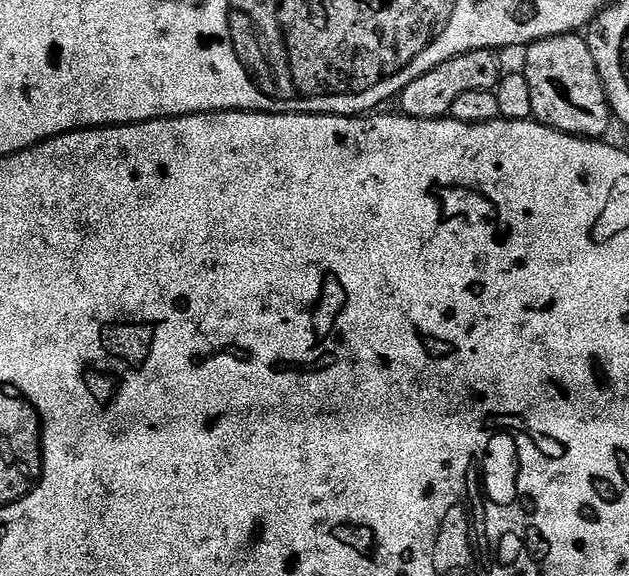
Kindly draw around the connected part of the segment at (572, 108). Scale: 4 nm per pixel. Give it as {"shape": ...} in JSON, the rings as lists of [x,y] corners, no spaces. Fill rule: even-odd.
{"shape":[[[577,33],[544,37],[542,41],[534,41],[524,53],[523,72],[527,87],[531,87],[533,117],[541,124],[573,137],[604,138],[611,122],[609,97],[595,67],[588,40]]]}

